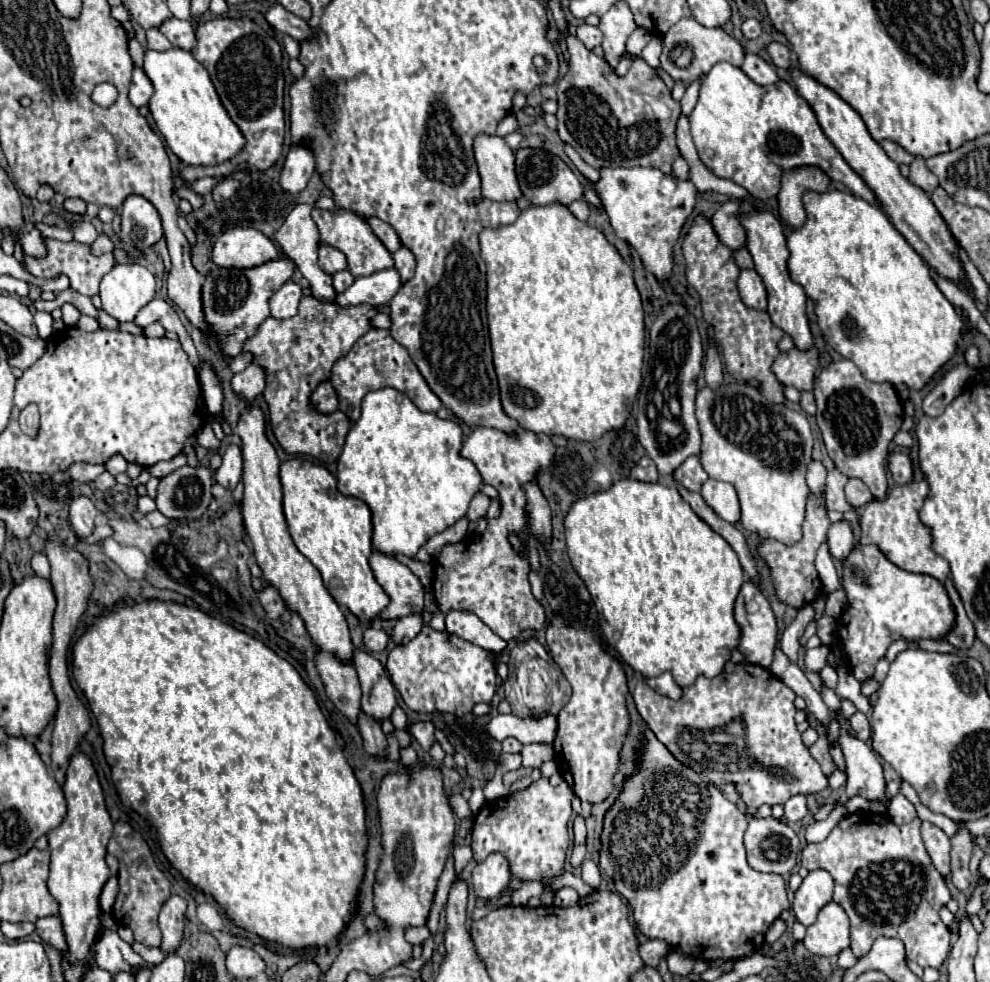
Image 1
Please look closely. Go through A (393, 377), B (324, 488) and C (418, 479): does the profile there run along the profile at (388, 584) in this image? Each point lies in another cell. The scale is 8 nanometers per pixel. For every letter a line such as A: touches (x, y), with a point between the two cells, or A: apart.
A: apart
B: touches (379, 585)
C: touches (383, 552)

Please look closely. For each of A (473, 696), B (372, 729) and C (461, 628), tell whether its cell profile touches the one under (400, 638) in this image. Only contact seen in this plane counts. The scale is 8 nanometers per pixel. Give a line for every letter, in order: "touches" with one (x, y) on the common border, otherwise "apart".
A: touches (412, 638)
B: apart
C: apart

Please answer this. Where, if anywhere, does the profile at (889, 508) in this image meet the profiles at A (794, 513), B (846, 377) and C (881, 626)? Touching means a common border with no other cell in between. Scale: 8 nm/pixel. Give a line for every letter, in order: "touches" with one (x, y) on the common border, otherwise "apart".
A: apart
B: touches (884, 498)
C: touches (899, 566)

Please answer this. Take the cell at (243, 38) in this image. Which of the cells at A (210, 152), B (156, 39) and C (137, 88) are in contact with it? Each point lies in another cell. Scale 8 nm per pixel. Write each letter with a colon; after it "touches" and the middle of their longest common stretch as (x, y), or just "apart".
A: touches (227, 114)
B: apart
C: apart

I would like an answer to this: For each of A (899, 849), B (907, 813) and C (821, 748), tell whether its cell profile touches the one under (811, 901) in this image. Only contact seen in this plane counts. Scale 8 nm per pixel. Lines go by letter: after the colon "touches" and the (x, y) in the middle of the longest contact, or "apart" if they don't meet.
A: touches (831, 878)
B: apart
C: apart

